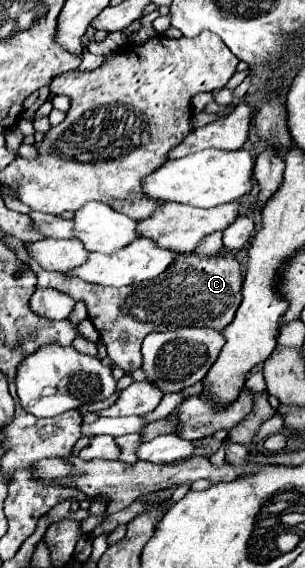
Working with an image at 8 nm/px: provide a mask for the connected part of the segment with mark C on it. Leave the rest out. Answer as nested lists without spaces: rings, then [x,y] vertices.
[[[179,253],[177,261],[153,281],[141,281],[129,287],[101,287],[79,279],[67,279],[63,273],[45,271],[37,261],[29,261],[37,275],[37,287],[51,287],[67,293],[87,305],[87,313],[99,331],[109,359],[125,373],[141,367],[141,341],[151,331],[173,331],[179,327],[211,327],[223,331],[235,317],[241,303],[241,267],[233,255],[197,257],[197,253]]]

